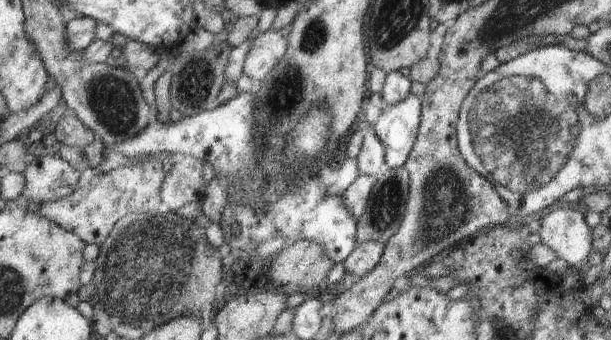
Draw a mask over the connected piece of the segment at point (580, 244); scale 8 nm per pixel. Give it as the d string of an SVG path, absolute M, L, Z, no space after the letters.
M555 208L542 217L538 234L541 243L575 267L582 276L588 268L587 257L593 243L589 230L580 209Z

